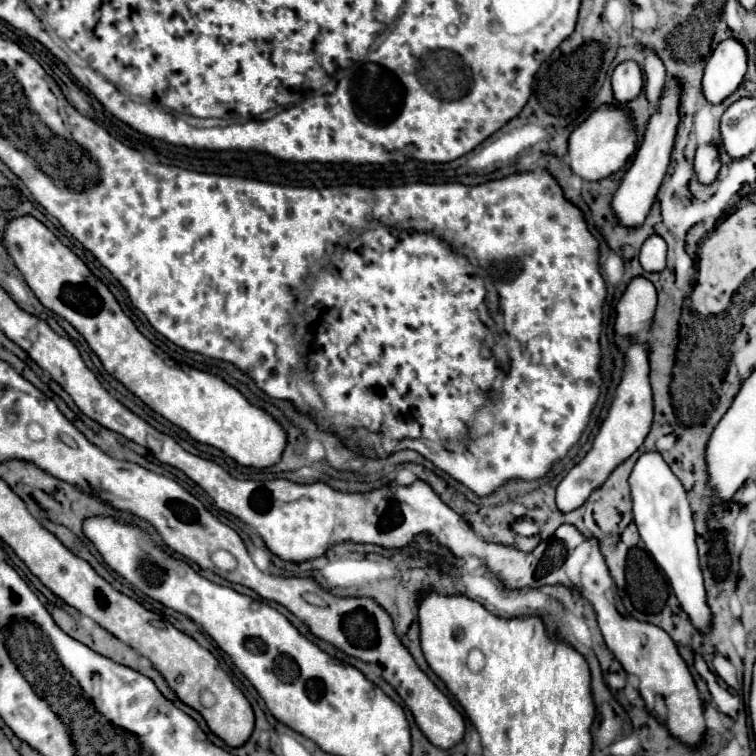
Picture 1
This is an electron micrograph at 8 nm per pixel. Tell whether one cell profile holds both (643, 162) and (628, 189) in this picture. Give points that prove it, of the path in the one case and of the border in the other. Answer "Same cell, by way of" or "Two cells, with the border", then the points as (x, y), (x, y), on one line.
Same cell, by way of (635, 175)

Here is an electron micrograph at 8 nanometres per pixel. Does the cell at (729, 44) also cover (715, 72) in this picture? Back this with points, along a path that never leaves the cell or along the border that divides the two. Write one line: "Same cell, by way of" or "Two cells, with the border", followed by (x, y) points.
Same cell, by way of (720, 66)

